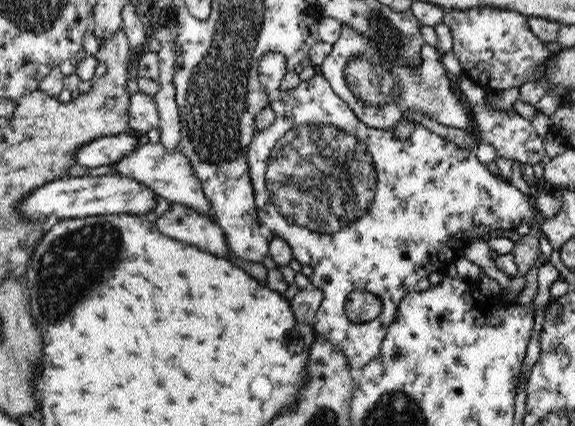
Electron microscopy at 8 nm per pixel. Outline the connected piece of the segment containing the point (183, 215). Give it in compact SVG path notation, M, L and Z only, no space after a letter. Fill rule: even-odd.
M170 202L170 209L158 215L158 218L158 229L168 237L174 237L215 256L230 259L227 237L215 217L202 215L187 205Z

